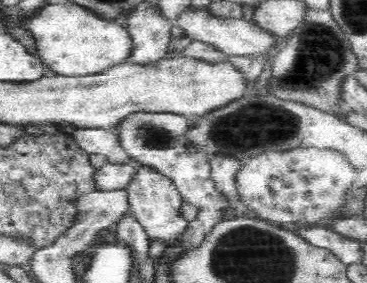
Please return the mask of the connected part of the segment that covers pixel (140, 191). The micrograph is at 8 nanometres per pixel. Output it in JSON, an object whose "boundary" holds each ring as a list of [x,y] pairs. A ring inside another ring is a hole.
{"boundary":[[[141,165],[132,173],[126,187],[127,202],[134,217],[145,227],[149,237],[163,239],[167,244],[184,231],[186,221],[179,215],[183,205],[180,195],[176,192],[172,180],[162,172],[149,166]]]}

